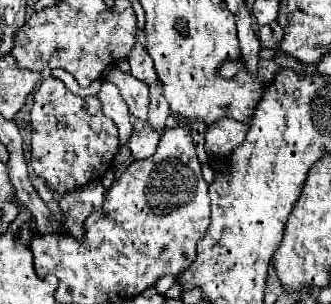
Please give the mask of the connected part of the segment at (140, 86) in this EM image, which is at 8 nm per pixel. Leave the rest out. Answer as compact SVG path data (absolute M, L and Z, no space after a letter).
M111 65L113 73L105 73L103 81L109 81L119 87L119 93L125 97L129 111L133 117L147 121L147 105L149 105L149 87L135 79L131 73L119 71L115 65Z

